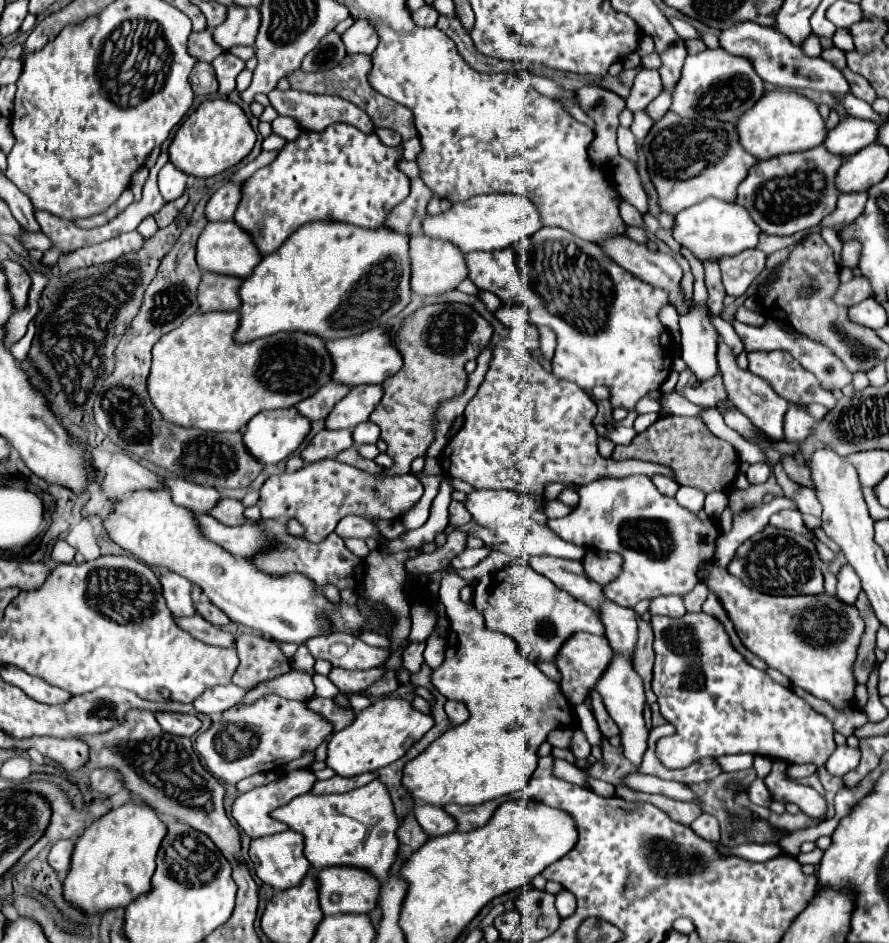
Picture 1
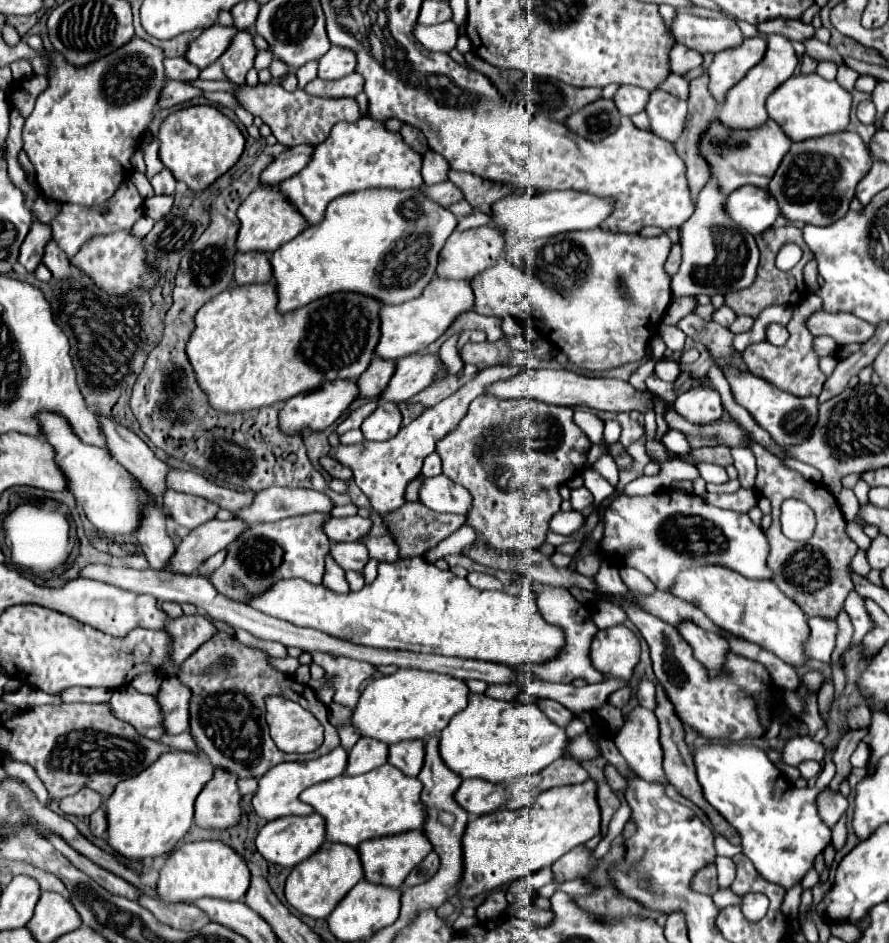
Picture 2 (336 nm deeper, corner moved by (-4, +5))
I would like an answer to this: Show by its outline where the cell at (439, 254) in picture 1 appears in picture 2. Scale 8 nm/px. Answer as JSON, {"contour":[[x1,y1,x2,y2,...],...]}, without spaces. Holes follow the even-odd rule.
{"contour":[[483,225,475,227,469,231,453,231,451,237,445,241,445,247,441,249,439,255,439,265,437,265,437,277,443,279,457,279,457,281,471,281,477,273,489,269,491,265,497,263,503,251,503,235,499,229]]}

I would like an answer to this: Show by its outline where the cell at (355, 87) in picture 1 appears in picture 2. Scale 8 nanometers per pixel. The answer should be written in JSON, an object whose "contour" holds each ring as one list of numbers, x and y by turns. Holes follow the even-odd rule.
{"contour":[[351,73,343,79,335,79,335,81,321,81,319,77,315,77,313,81,309,81,305,85,305,91,309,95,319,95,319,97,357,97,363,91,363,77,359,77,359,73]]}

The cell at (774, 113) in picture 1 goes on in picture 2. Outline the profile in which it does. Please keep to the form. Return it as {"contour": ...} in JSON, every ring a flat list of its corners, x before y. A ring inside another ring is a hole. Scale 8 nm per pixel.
{"contour":[[811,73,811,75,791,77,785,83,781,83,767,97,765,107,769,119,779,123,779,127,791,141,805,141,811,137,823,137,829,133,845,131,849,125,851,95,837,81,827,81,817,73]]}

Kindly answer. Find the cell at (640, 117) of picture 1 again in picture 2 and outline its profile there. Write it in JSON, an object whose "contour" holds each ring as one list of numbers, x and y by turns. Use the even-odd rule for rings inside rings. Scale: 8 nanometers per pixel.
{"contour":[[655,89,645,107,645,113,651,121,651,131,667,141,675,141,683,129,683,121,687,117,687,101]]}

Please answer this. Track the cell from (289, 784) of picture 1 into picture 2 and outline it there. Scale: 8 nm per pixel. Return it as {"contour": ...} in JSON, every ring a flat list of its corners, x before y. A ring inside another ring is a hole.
{"contour":[[343,747,333,749,331,753,327,753,319,759,313,759,313,761,303,761,303,763,293,761,293,763,275,765,271,771,267,771,259,779,259,789,253,795,255,813,265,821,273,821,273,819,279,819,279,817,289,817,289,815,299,815,299,817,311,815,313,809,299,801,301,791,305,791,311,785,317,785,317,783,323,783,323,781,329,781,329,779,341,775,345,771,345,765,347,765,347,753,343,751]]}

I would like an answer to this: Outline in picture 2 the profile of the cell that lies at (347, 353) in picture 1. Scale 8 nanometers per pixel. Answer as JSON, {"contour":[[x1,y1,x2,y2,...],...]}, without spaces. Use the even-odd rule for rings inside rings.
{"contour":[[435,277,435,281,431,281,431,285,427,285,427,289,403,303,403,305,383,305,381,307,381,337,379,343,375,347,375,355,387,361,397,361,401,357,413,355,413,353,421,353,425,351,437,337,441,337,445,333,445,329,453,323,453,319,463,313,469,311,473,307,473,293,469,287,469,281,447,281,441,277]]}

